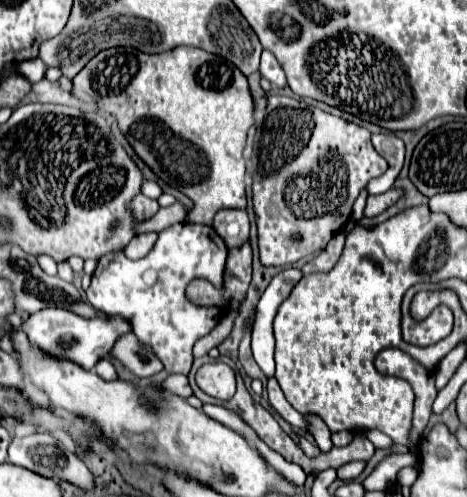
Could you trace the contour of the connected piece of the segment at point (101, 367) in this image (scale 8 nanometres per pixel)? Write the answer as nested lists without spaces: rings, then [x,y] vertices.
[[[109,358],[99,360],[99,364],[95,364],[95,372],[97,372],[101,378],[105,378],[105,380],[115,380],[115,378],[117,378],[115,366],[109,362]]]

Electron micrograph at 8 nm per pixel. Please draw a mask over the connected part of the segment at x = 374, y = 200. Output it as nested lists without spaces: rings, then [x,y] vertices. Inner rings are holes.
[[[391,188],[389,192],[385,194],[379,194],[379,196],[369,196],[367,198],[367,206],[365,206],[365,216],[377,216],[381,212],[385,212],[389,206],[393,206],[405,192],[401,188]]]

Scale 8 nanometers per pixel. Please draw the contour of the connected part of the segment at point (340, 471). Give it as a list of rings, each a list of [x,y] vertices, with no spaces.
[[[349,462],[337,468],[337,478],[341,480],[355,480],[365,468],[365,462]]]

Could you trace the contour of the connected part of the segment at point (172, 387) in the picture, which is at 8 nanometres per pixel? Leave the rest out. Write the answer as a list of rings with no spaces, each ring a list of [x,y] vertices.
[[[171,374],[161,386],[163,386],[167,392],[177,394],[177,396],[181,396],[181,398],[193,396],[193,390],[191,390],[191,386],[189,386],[189,380],[187,380],[187,376],[183,376],[183,374]]]

